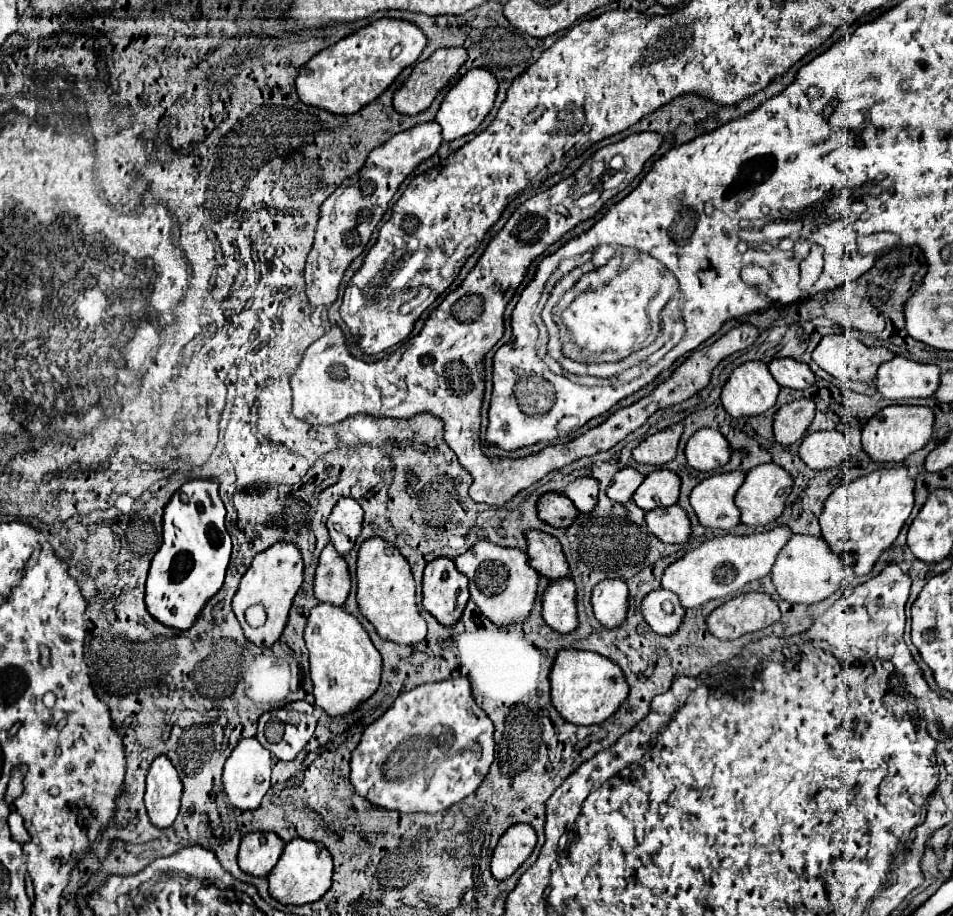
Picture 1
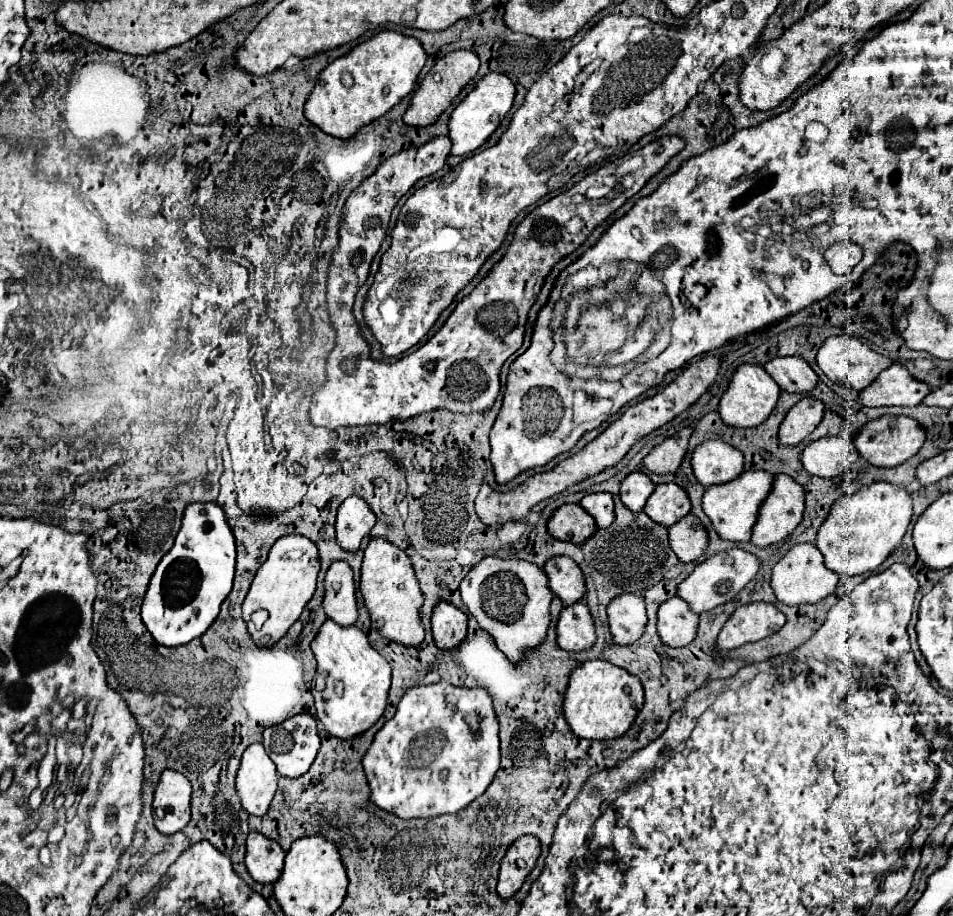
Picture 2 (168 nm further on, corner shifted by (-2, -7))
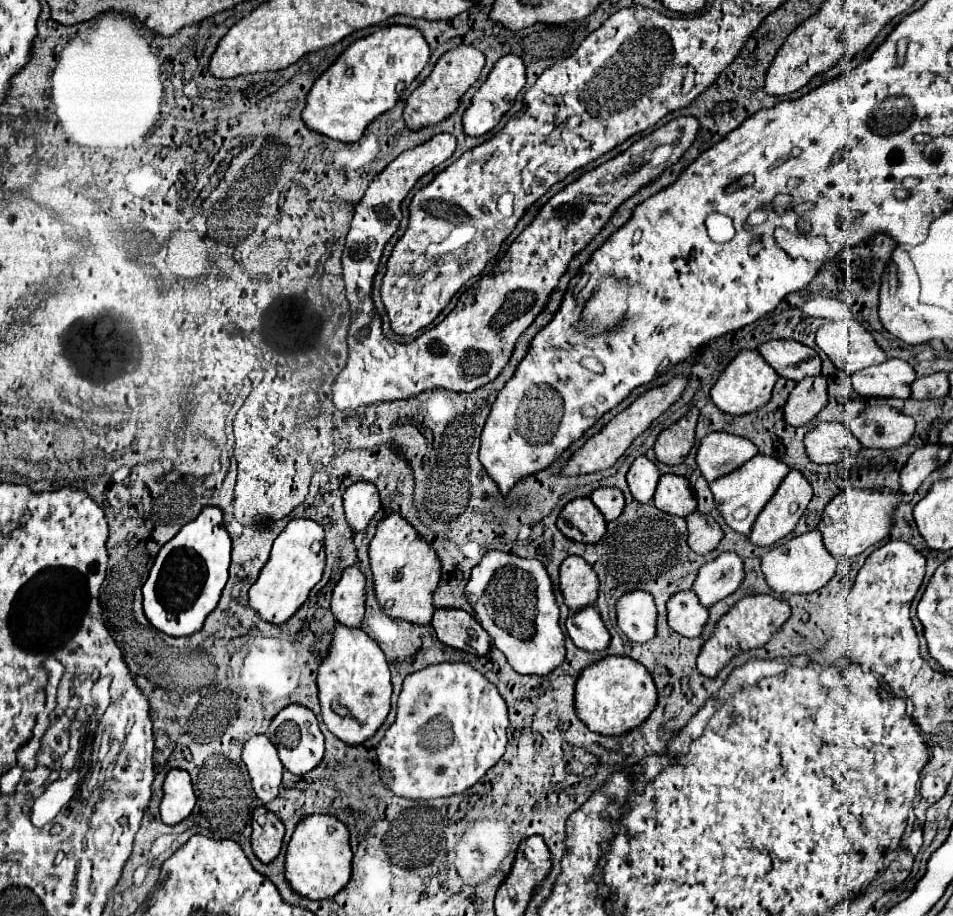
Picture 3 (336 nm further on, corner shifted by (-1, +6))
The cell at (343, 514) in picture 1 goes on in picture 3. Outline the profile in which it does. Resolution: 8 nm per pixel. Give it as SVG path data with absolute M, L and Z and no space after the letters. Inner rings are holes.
M358 481L344 491L344 511L348 527L360 533L368 527L368 521L378 513L380 497L374 483Z

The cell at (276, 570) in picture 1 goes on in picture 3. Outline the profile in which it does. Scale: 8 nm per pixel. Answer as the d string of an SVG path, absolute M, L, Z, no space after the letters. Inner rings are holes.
M290 519L284 531L272 545L270 559L262 567L256 583L250 587L248 605L260 615L260 619L280 625L288 621L298 607L308 599L312 587L322 579L324 571L324 531L312 519Z

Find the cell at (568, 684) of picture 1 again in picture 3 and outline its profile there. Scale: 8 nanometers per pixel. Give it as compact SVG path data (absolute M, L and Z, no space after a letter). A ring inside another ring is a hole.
M608 655L580 671L574 687L576 717L594 733L622 735L642 723L656 707L656 687L650 673L630 657Z

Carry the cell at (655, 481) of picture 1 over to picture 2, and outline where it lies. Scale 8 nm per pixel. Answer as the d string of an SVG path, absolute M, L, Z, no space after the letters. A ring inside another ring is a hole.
M659 484L645 504L645 514L657 524L673 526L691 512L687 492L677 484Z

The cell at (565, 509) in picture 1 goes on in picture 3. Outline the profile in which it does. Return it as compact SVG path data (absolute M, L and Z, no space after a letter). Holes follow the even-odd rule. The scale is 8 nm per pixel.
M578 497L566 503L556 525L568 539L582 543L596 543L606 531L606 521L590 497Z

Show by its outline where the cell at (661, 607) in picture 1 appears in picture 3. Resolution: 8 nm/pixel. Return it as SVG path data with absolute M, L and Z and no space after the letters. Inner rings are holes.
M678 591L668 599L666 609L668 625L684 637L698 637L708 621L708 609L700 605L694 591Z

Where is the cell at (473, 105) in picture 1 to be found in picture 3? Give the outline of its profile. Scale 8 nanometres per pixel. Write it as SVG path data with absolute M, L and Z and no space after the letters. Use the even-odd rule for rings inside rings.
M504 55L504 57L500 57L496 61L494 69L486 77L486 81L480 85L480 89L472 97L472 103L468 105L468 109L462 115L464 135L468 135L468 137L480 137L480 135L492 131L498 125L500 117L514 105L514 99L516 99L518 91L526 83L526 73L524 71L526 71L526 67L524 67L522 59L518 55Z

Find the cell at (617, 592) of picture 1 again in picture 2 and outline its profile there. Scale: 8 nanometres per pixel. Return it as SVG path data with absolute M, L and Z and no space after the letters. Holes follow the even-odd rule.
M621 594L607 606L609 630L615 644L629 646L637 642L647 624L645 602L637 594Z

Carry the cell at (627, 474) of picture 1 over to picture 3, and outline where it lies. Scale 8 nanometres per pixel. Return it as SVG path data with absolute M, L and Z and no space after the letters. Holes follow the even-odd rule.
M644 455L638 457L638 459L630 465L630 471L628 471L628 475L626 475L630 493L632 493L634 499L640 501L640 503L648 503L648 501L652 499L658 479L660 479L658 467L656 467L648 457L644 457Z

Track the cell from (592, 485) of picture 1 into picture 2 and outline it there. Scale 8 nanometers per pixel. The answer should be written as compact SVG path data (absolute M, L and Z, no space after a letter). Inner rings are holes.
M607 492L589 494L579 502L589 514L595 516L595 522L599 528L609 528L615 522L615 504L613 496Z

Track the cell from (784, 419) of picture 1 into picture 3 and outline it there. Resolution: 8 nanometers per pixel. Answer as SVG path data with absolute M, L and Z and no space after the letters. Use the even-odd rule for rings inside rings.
M822 375L806 377L804 381L796 383L796 387L792 389L784 405L784 419L792 427L806 425L810 419L814 419L820 413L820 409L826 403L828 403L826 379Z

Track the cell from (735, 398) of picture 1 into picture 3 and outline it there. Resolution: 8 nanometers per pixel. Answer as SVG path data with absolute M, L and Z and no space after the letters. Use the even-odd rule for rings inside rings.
M740 351L724 369L716 385L712 387L710 397L714 405L724 413L730 413L730 415L752 413L770 401L770 393L776 379L778 379L778 373L764 361L764 357L758 351Z

